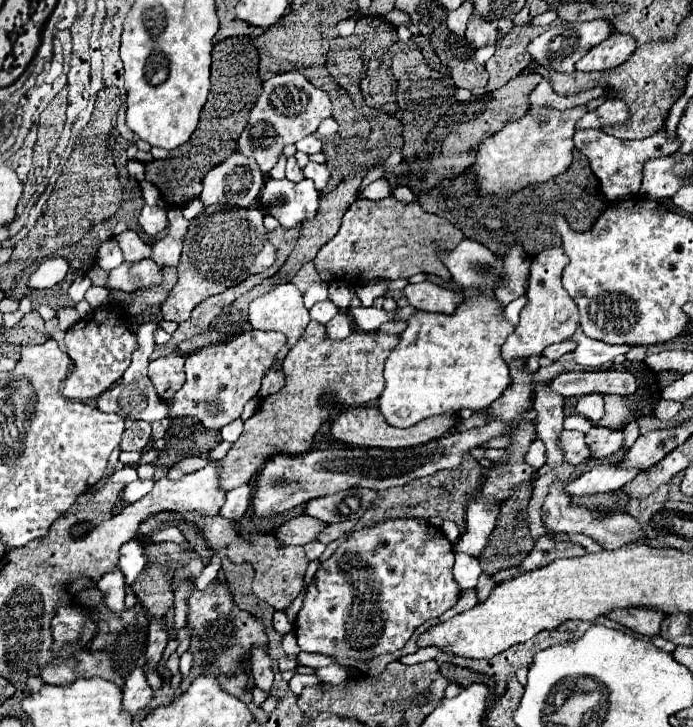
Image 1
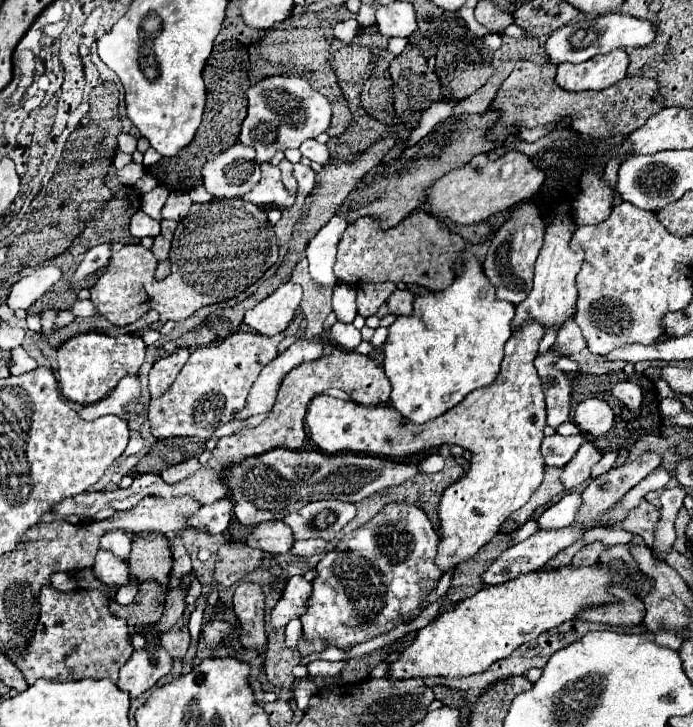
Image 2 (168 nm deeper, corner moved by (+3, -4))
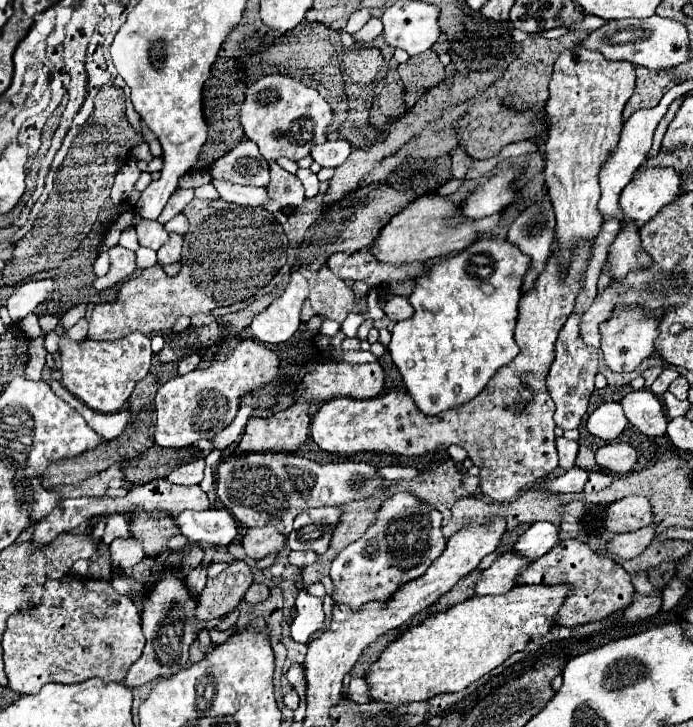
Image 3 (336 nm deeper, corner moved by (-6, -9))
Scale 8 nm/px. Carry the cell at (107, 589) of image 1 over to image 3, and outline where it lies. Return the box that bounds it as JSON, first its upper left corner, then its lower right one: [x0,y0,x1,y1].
[109,538,145,572]

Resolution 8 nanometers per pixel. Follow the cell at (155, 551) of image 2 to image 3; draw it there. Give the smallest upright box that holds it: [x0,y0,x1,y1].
[129,512,179,558]

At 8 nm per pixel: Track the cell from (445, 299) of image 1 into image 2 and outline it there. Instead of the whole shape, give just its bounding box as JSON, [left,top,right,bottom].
[388,289,414,317]

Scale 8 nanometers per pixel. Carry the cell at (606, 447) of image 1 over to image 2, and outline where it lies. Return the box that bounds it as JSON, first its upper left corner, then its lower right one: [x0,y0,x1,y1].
[560,443,602,489]

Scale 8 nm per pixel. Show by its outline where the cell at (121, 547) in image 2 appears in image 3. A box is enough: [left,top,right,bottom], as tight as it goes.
[101,514,131,544]

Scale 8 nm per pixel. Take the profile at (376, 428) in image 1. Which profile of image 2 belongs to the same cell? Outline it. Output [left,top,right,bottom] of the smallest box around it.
[308,321,546,575]

